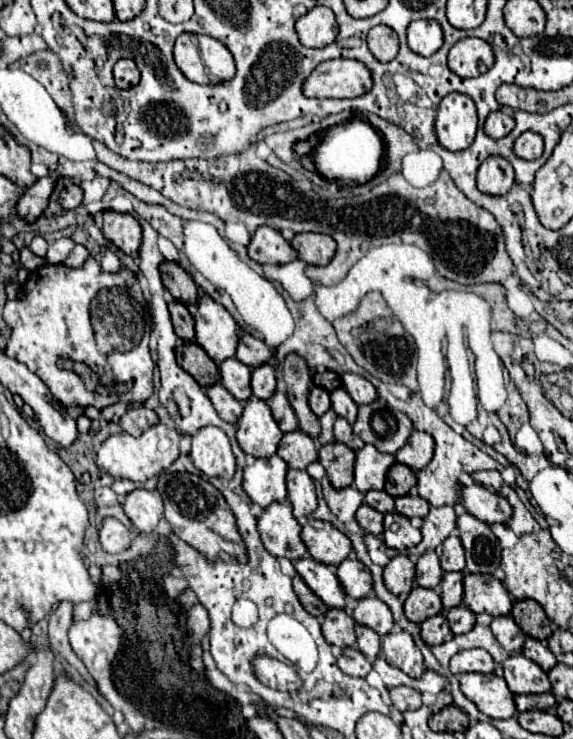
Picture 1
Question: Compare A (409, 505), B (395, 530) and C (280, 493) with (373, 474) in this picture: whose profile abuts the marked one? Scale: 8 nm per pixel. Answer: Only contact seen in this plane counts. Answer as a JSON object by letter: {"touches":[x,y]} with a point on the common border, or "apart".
{"A":"apart","B":"apart","C":"apart"}

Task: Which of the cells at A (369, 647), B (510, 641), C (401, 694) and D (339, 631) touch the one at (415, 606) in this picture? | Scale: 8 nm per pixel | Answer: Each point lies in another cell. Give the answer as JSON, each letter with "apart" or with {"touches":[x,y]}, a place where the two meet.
{"A":"apart","B":"apart","C":"apart","D":"apart"}

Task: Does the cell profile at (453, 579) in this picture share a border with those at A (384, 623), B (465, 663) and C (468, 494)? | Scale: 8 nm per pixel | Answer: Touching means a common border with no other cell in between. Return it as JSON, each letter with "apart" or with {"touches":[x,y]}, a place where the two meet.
{"A":"apart","B":"apart","C":"apart"}

